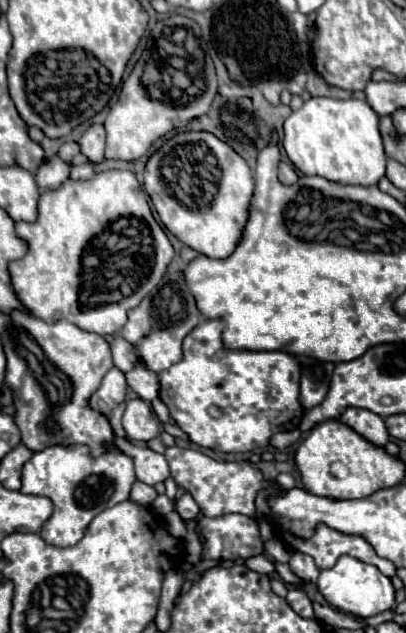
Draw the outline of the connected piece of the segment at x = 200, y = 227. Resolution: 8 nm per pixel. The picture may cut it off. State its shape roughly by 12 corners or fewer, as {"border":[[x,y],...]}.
{"border":[[178,133],[144,191],[186,247],[226,259],[254,195],[212,133]]}

